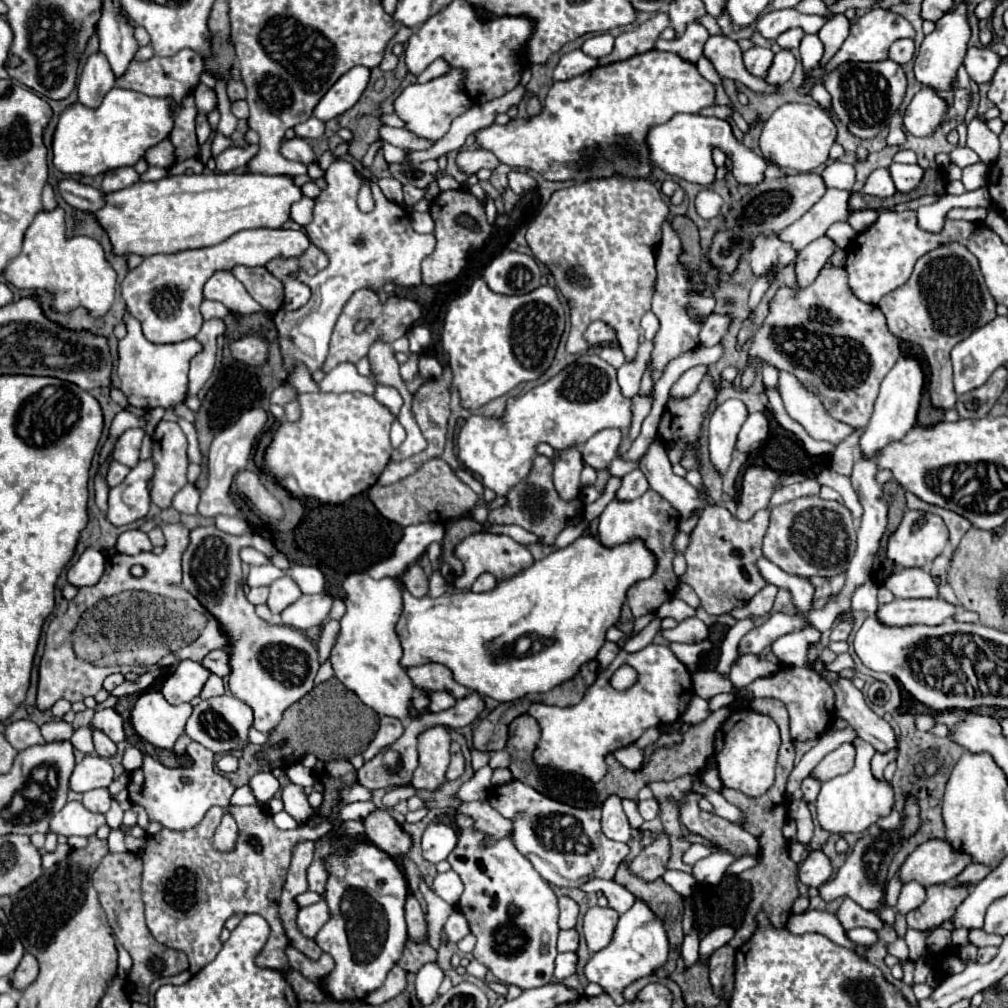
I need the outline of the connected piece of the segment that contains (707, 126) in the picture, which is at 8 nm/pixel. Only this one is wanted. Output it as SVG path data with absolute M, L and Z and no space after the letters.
M676 114L662 126L654 126L648 132L650 142L650 158L656 166L660 166L666 174L684 178L694 184L710 186L716 180L716 164L712 160L712 150L720 148L726 152L728 158L734 160L732 174L740 184L760 184L764 180L766 162L756 156L750 148L744 148L742 142L734 138L732 126L728 120L716 116L702 116L702 114Z

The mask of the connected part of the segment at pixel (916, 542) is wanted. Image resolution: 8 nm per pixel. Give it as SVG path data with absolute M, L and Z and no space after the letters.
M906 510L900 526L888 538L888 558L898 566L926 566L944 552L948 528L940 516Z

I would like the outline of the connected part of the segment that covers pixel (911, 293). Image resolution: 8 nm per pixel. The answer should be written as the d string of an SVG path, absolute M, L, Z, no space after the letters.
M956 242L938 246L916 262L910 280L886 294L878 308L884 312L892 334L922 346L932 372L932 404L944 410L954 408L956 392L952 384L950 350L968 338L976 328L982 328L996 318L996 302L984 284L980 268L976 268L974 254Z

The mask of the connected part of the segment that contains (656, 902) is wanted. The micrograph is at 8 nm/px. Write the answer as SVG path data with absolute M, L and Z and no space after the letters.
M622 864L618 868L614 880L618 884L622 884L624 888L628 888L636 898L642 898L656 912L656 916L660 916L664 920L672 950L670 950L668 962L656 970L656 976L658 978L670 976L680 958L680 946L684 940L684 932L682 932L684 898L678 892L674 892L672 886L668 886L662 878L658 878L654 882L642 882L640 878L634 878L634 874L630 874L626 864Z

